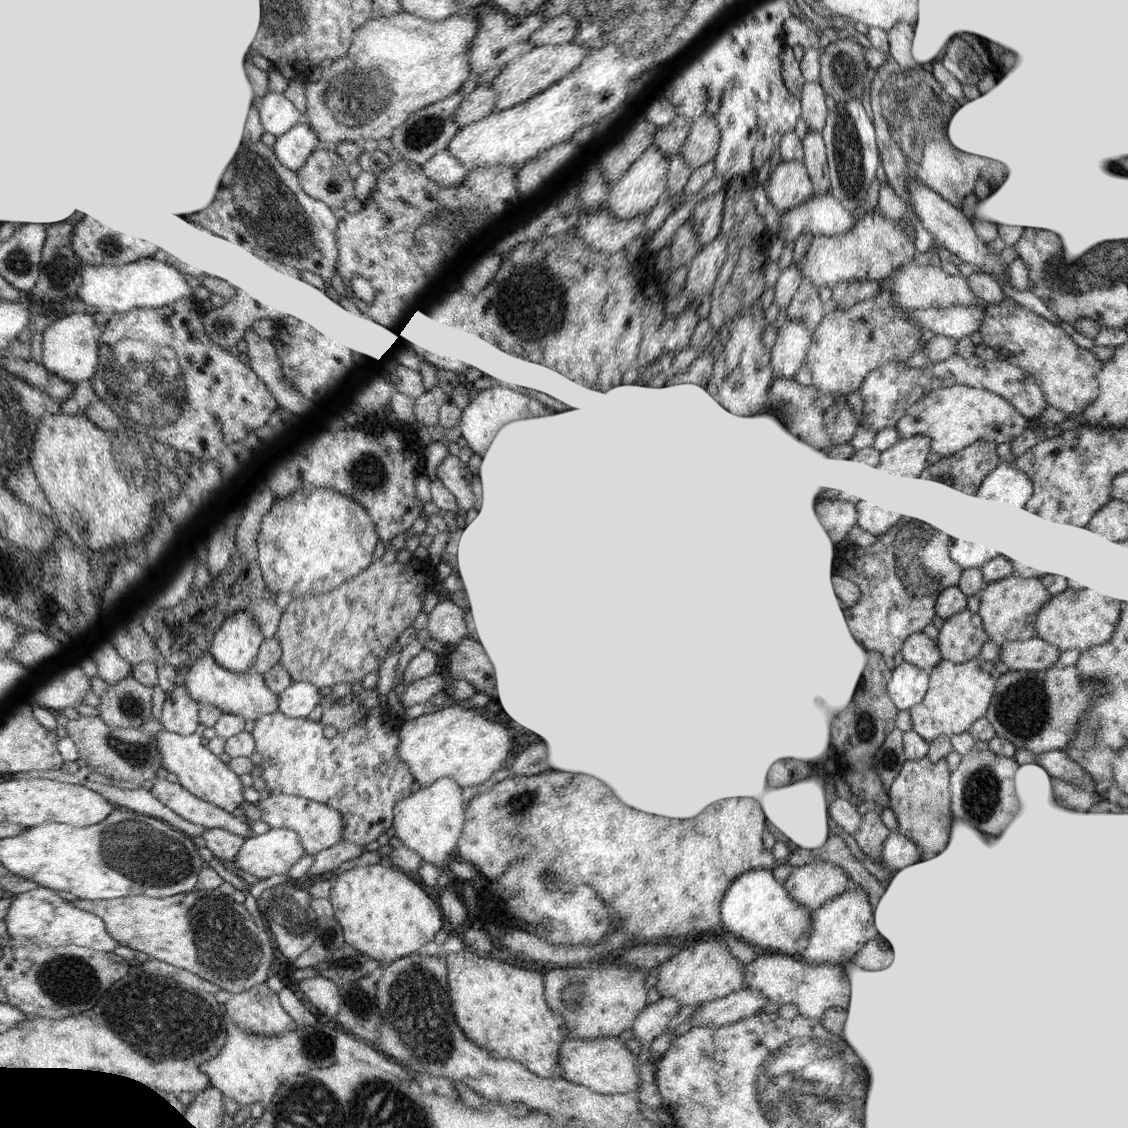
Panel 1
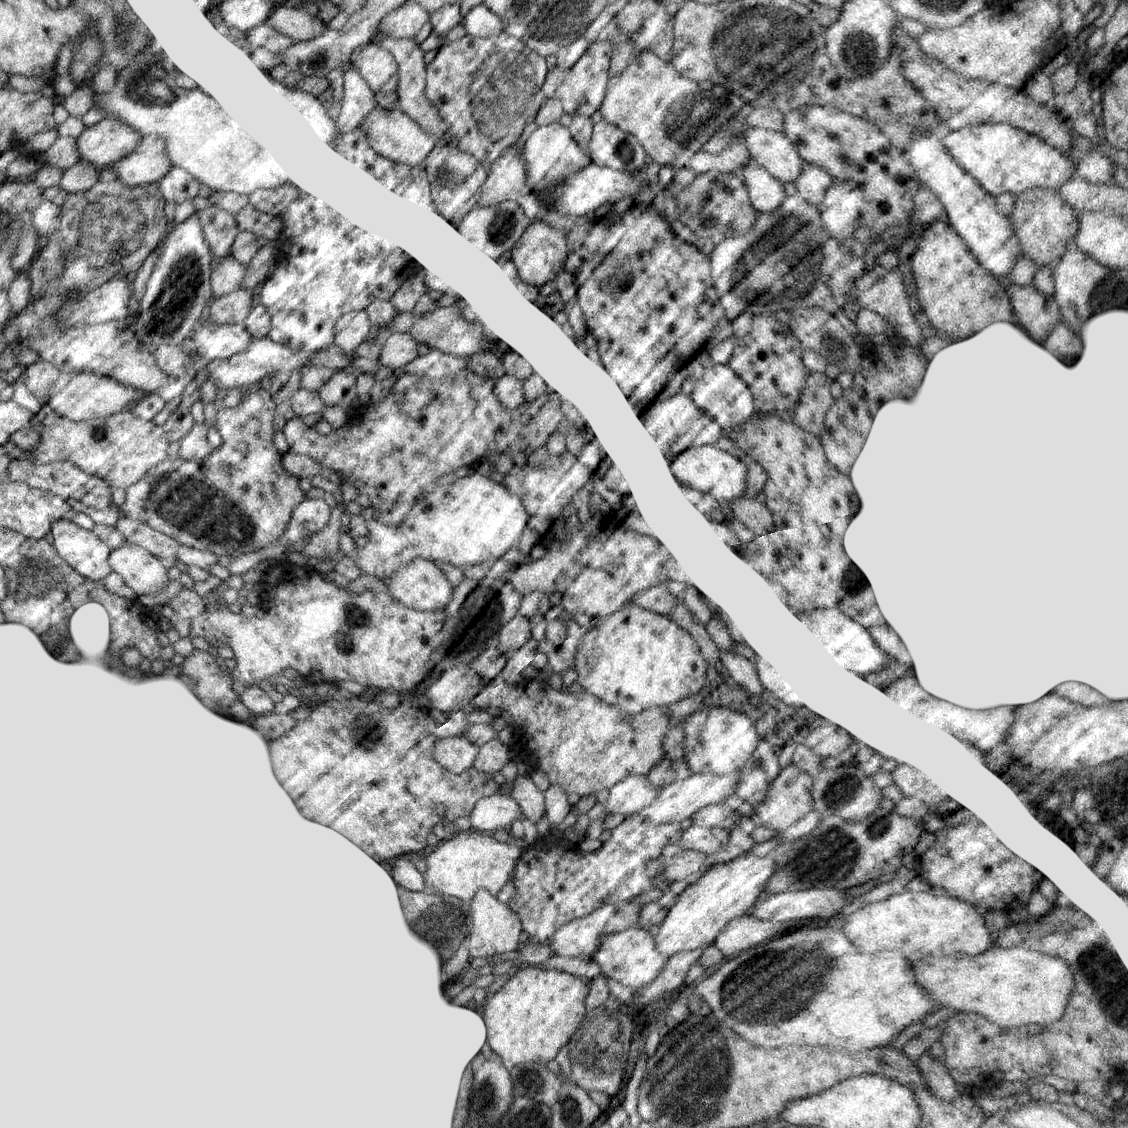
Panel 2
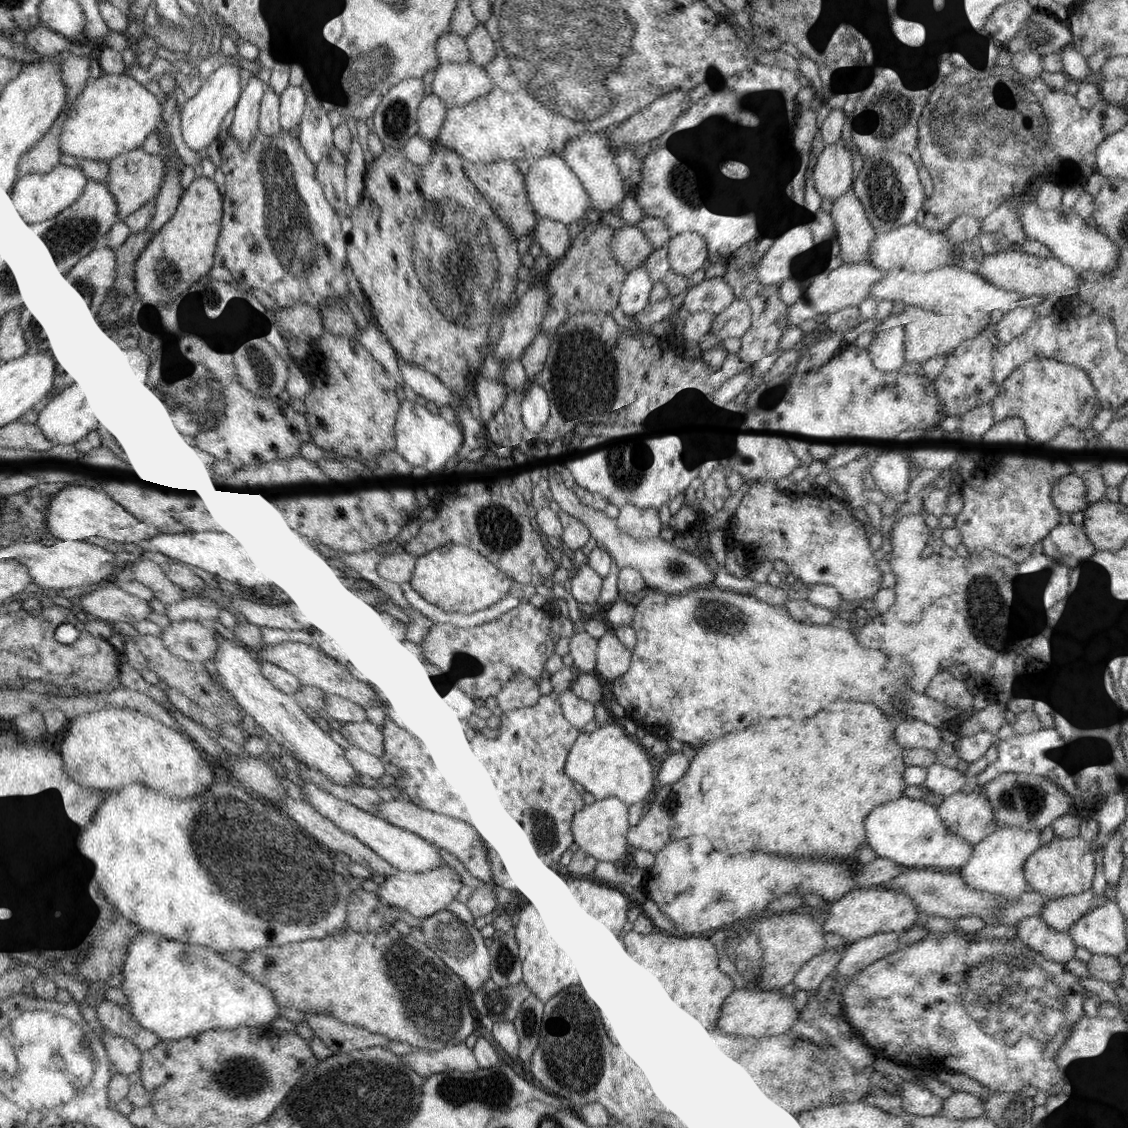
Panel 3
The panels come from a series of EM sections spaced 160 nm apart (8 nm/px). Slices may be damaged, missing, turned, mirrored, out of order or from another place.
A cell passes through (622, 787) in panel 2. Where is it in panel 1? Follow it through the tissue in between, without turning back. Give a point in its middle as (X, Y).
(299, 701)

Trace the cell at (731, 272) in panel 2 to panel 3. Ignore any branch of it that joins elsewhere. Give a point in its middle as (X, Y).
(277, 219)

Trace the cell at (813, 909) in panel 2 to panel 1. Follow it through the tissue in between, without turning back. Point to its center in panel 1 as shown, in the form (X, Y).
(174, 795)

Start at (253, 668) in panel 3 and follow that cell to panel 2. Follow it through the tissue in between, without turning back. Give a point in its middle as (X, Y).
(700, 911)

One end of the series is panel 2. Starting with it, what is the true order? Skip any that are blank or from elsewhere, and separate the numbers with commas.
2, 1, 3

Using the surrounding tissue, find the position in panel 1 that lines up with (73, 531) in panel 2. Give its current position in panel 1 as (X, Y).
(905, 444)

